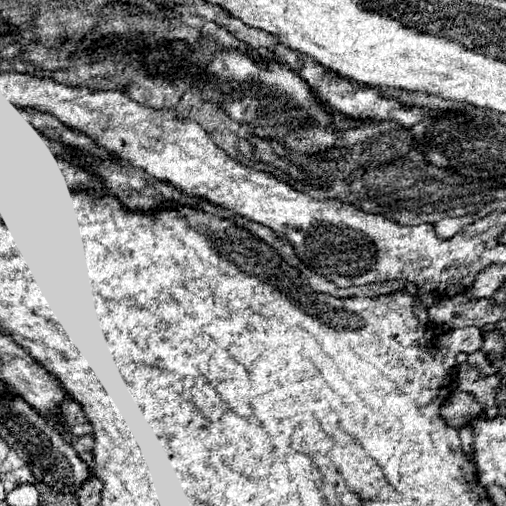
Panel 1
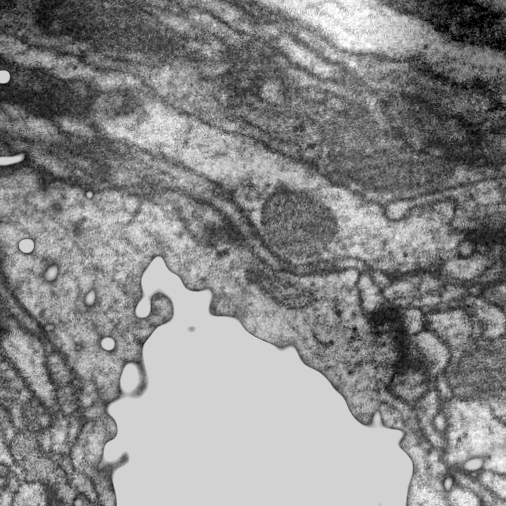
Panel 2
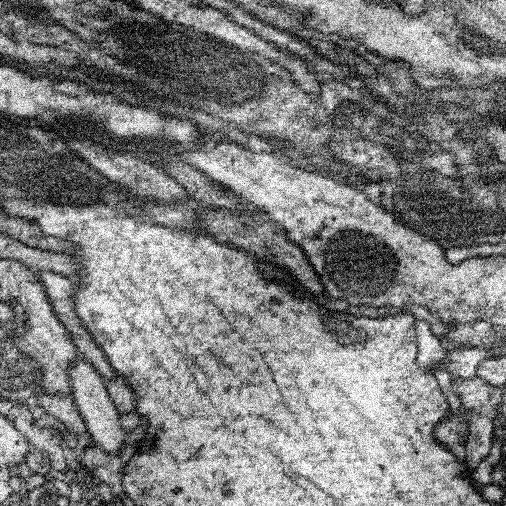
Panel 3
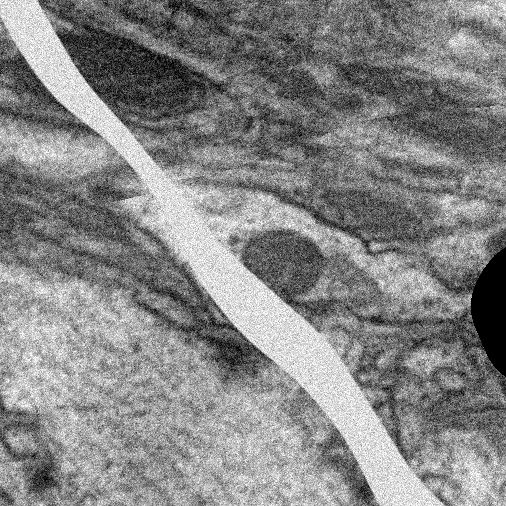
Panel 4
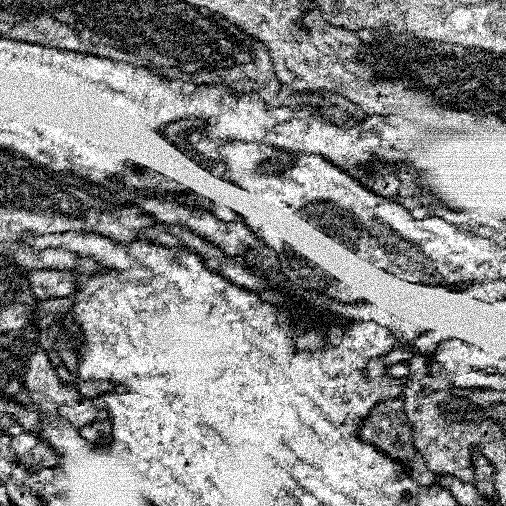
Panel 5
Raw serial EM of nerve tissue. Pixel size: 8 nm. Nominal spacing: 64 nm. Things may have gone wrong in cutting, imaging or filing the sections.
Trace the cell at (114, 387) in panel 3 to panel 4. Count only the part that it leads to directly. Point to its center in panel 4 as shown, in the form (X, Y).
(20, 441)

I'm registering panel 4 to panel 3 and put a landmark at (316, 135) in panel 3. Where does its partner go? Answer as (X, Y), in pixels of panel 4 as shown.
(247, 135)

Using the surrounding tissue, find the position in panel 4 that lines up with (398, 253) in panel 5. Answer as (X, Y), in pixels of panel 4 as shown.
(354, 287)

